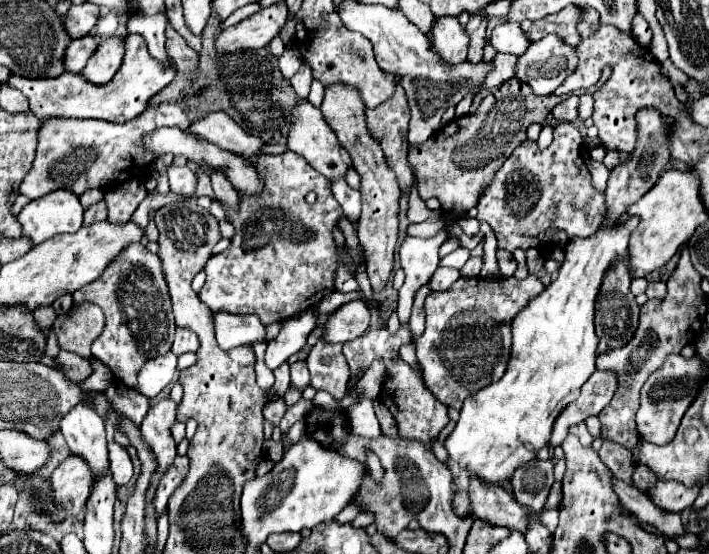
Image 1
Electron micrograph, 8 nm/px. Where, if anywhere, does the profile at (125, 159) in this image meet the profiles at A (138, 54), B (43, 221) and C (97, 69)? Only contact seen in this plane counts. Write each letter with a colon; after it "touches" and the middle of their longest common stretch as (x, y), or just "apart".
A: touches (96, 118)
B: touches (57, 190)
C: apart

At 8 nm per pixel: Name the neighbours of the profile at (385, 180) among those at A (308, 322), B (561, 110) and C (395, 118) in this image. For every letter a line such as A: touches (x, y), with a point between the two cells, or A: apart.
A: apart
B: apart
C: touches (382, 151)

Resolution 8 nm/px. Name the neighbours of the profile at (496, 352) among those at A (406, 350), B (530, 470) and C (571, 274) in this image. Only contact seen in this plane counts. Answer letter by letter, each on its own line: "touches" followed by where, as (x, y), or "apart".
A: touches (417, 358)
B: apart
C: touches (510, 351)

